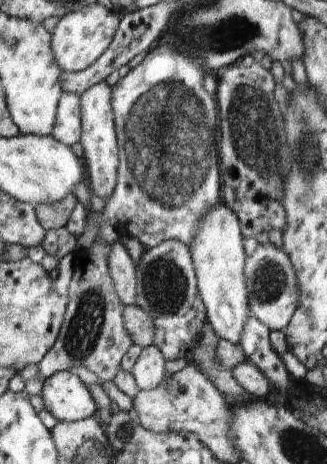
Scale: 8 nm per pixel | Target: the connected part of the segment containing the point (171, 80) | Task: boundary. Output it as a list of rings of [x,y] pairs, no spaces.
[[[165,38],[150,48],[142,62],[135,68],[131,68],[126,76],[122,77],[112,86],[111,105],[113,108],[113,121],[119,148],[117,183],[115,184],[114,192],[110,198],[106,200],[105,212],[92,212],[90,216],[88,213],[87,223],[88,220],[92,220],[94,224],[98,224],[100,227],[104,226],[104,224],[110,224],[110,226],[114,226],[119,233],[138,238],[146,250],[168,239],[176,239],[189,246],[197,234],[197,222],[201,221],[201,216],[207,213],[208,209],[213,209],[214,205],[220,203],[222,198],[220,197],[221,174],[219,171],[217,145],[219,130],[217,102],[213,95],[208,94],[208,92],[204,90],[202,79],[207,72],[204,72],[203,67],[197,64],[198,60],[194,56],[183,55],[180,52],[180,47],[177,42],[174,42],[170,38]]]

